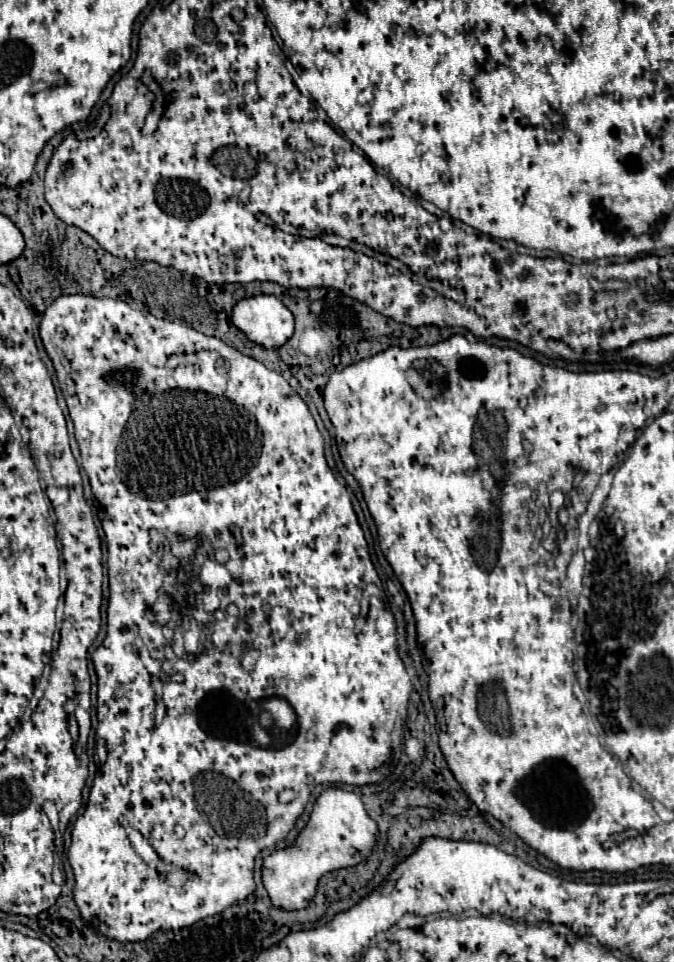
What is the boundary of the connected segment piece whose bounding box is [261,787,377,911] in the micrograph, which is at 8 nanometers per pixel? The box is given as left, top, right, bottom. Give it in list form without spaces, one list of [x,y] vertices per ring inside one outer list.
[[[331,787],[331,789],[323,791],[319,795],[319,799],[315,801],[311,819],[309,819],[307,827],[303,829],[303,833],[299,835],[295,847],[275,851],[263,863],[263,869],[261,869],[263,885],[265,885],[265,889],[267,889],[269,897],[271,897],[273,907],[287,909],[287,911],[309,907],[309,901],[315,897],[315,891],[317,891],[317,881],[325,873],[365,863],[367,857],[373,853],[375,845],[377,845],[377,823],[367,815],[361,797],[357,793],[353,793],[353,791],[345,791],[345,789],[337,789],[337,787]]]

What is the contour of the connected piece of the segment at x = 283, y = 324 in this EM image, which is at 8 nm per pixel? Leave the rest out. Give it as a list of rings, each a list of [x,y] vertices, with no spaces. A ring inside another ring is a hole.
[[[275,295],[241,299],[233,309],[231,321],[253,343],[271,349],[281,347],[295,331],[293,313]]]

